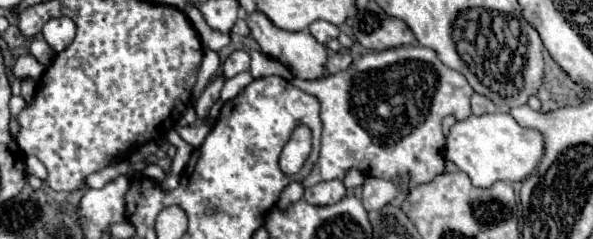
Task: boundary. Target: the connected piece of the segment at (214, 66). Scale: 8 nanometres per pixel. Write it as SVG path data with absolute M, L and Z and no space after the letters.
M206 51L206 55L204 55L204 63L202 63L202 69L200 69L200 77L206 79L206 81L210 81L210 79L216 75L218 67L220 67L220 59L218 59L218 55L216 55L214 51Z

